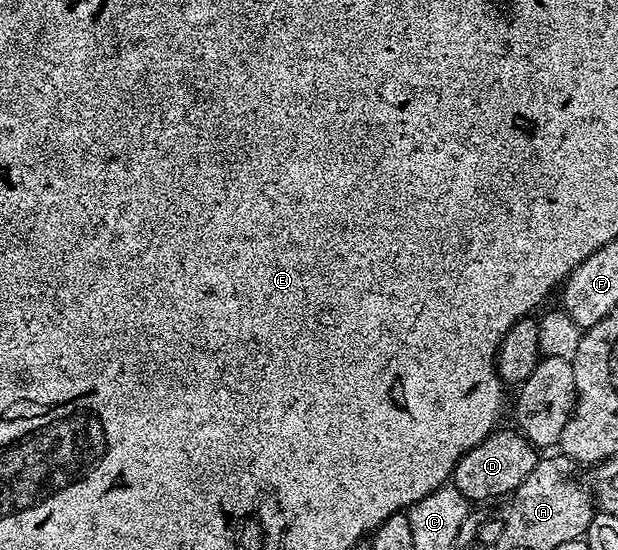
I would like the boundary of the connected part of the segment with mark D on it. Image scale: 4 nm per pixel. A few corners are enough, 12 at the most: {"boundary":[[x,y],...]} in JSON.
{"boundary":[[495,429],[455,465],[468,501],[512,496],[538,448]]}

